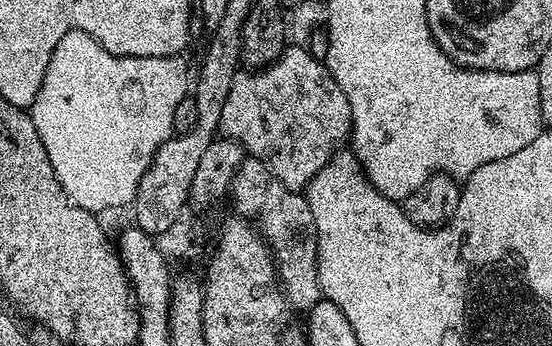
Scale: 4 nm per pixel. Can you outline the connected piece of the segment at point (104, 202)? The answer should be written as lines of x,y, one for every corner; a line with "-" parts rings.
78,29
63,35
63,39
59,39
59,47
55,47
55,51
51,55
51,63
43,75
43,83
33,100
31,116
35,123
35,131
39,131
39,139
43,139
47,159
51,159
51,167
55,171
63,191
67,191
67,195
76,205
98,215
104,214
104,209
117,209
120,205
132,206
133,199
137,196
139,183
143,179
155,151
166,139
174,136
175,111
179,107
179,103
183,103
183,99
190,92
191,69
189,73
189,65
184,61
185,59
181,55
176,57
119,57
110,49
104,49
94,37

